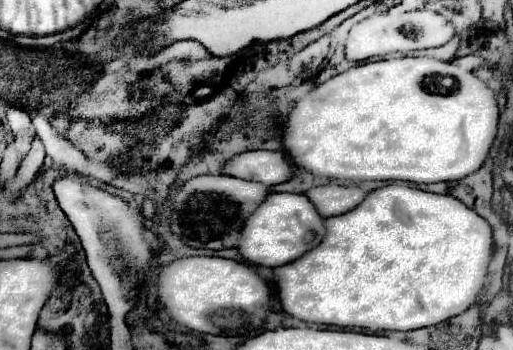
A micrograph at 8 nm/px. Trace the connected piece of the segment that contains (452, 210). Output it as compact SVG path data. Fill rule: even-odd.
M390 184L382 186L378 190L372 190L358 208L344 212L342 216L332 216L324 220L326 224L326 236L322 238L322 244L318 248L312 248L306 252L306 256L300 256L292 264L284 264L282 268L274 268L274 284L278 288L278 300L282 304L282 310L304 322L314 322L314 324L328 324L328 326L342 326L342 328L368 328L368 330L416 330L424 326L434 326L440 324L452 316L462 314L484 290L486 286L486 274L488 274L488 264L492 258L494 242L492 242L492 228L490 224L480 218L474 210L466 208L460 200L452 196L440 196L432 192L422 192L410 186L400 186L400 184Z

